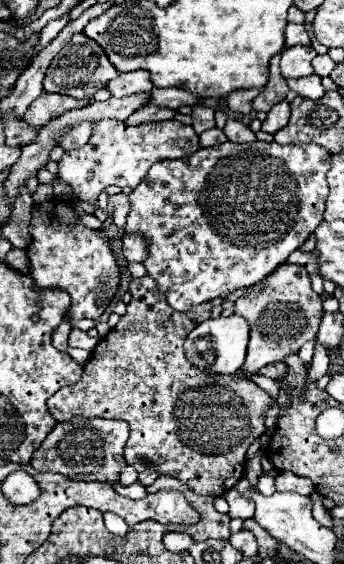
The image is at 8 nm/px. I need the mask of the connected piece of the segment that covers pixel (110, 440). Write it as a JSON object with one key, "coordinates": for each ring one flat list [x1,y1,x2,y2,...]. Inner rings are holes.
{"coordinates":[[76,418,72,422,58,422,56,428,46,436,42,446,32,456,32,466,38,472,60,472,72,480,100,480,116,482,120,468,126,466,124,444,128,440,128,424,122,420,102,420,102,418]]}

